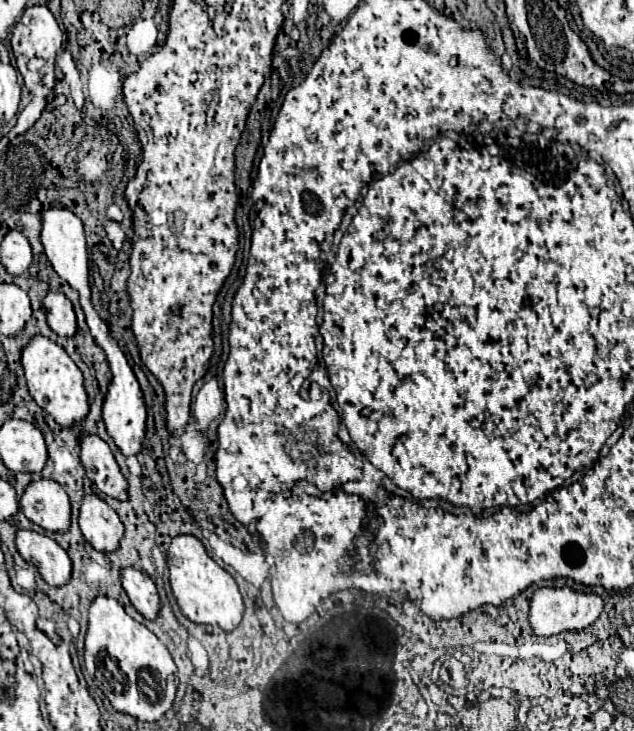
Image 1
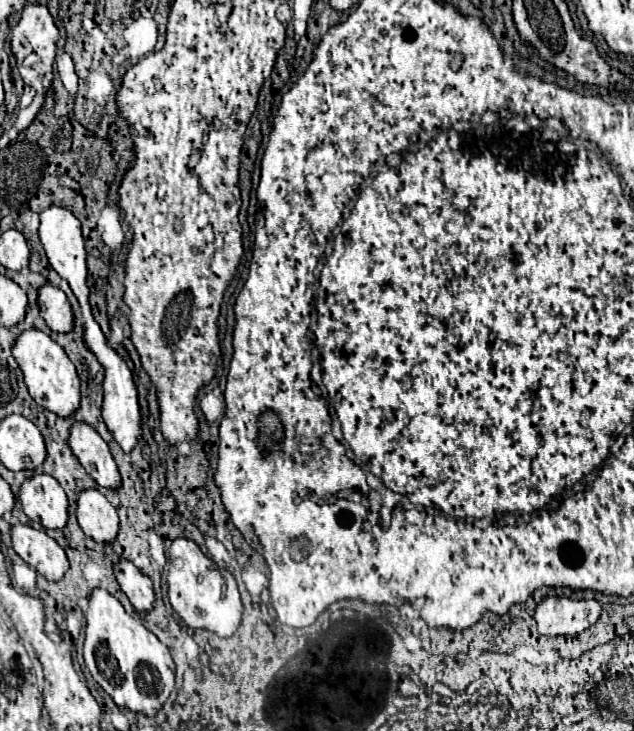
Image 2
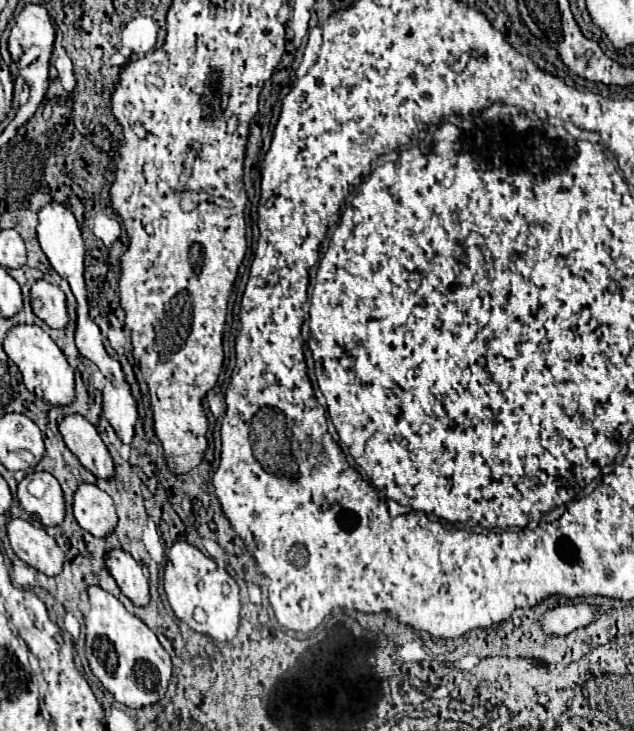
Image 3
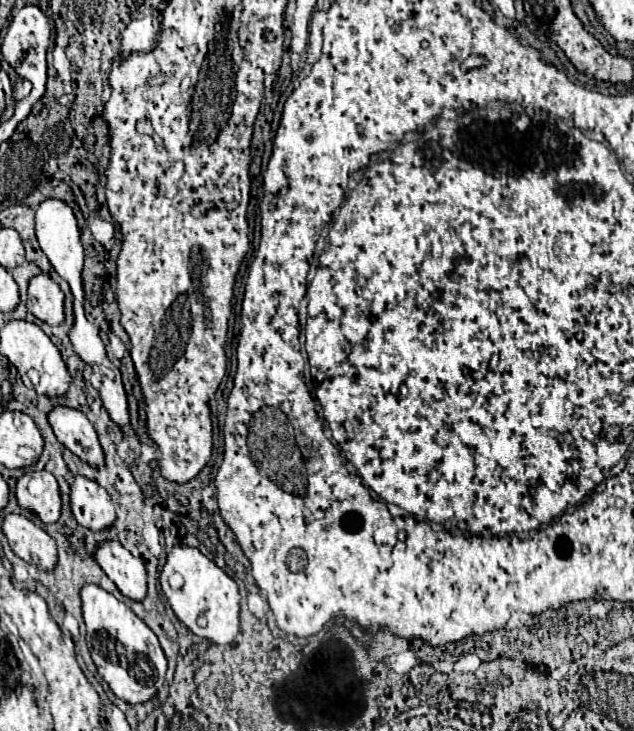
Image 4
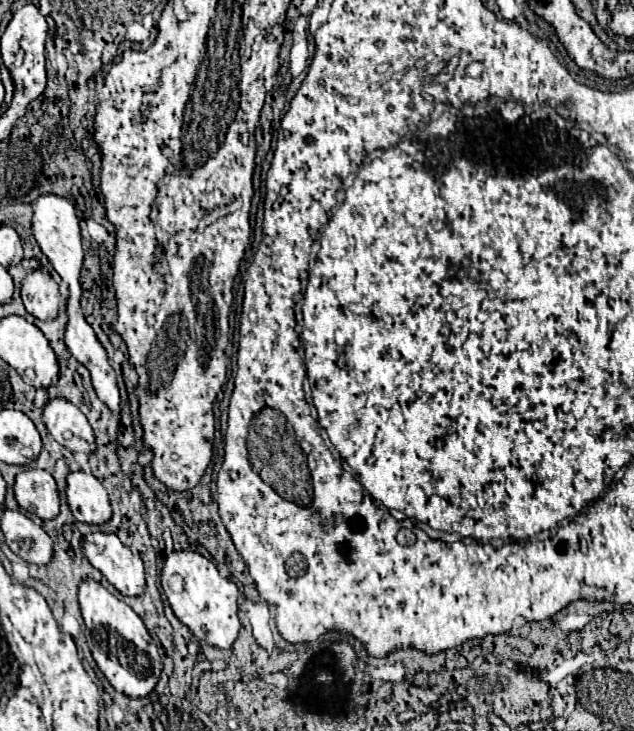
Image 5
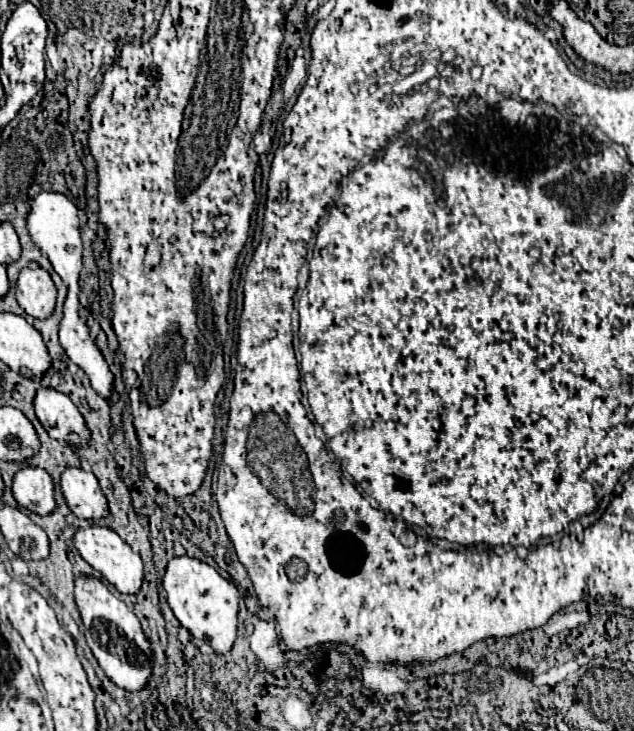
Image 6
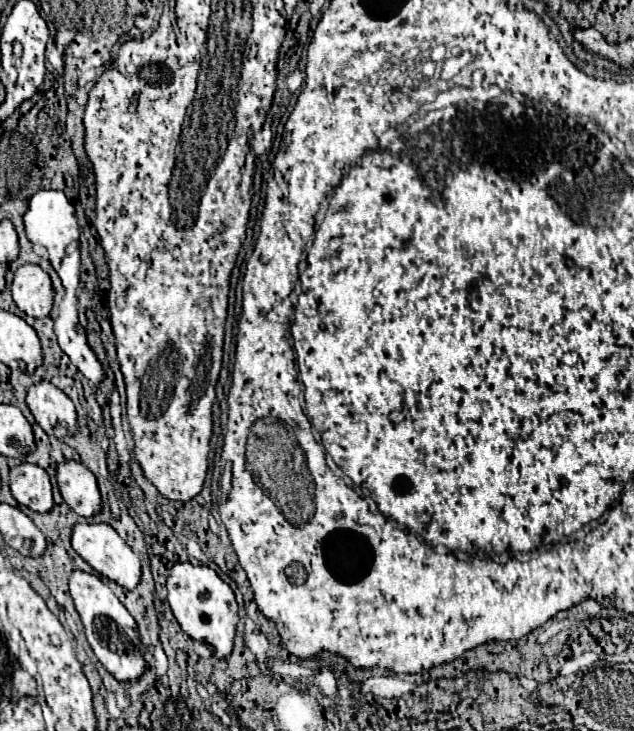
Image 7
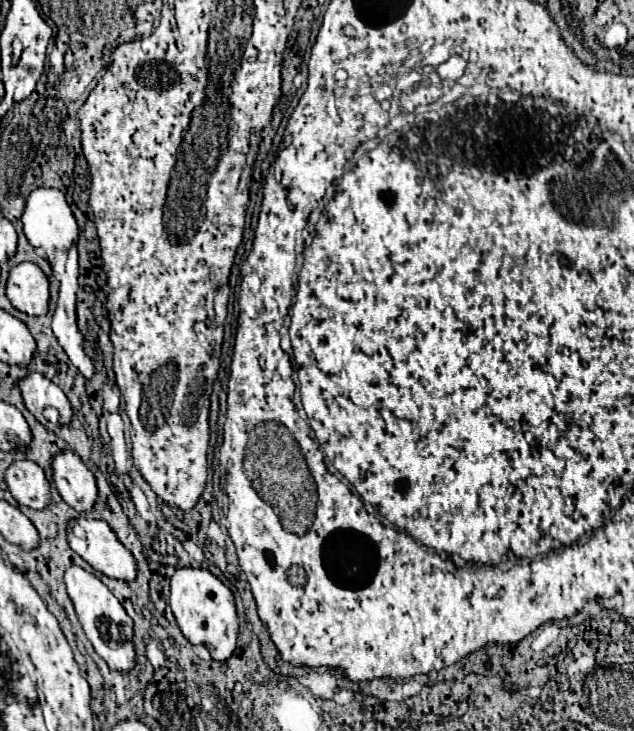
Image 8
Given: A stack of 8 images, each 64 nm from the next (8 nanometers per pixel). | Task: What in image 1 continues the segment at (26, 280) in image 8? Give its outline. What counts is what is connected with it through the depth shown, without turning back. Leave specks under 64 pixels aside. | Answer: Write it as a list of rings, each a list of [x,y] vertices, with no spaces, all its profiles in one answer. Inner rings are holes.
[[[48,292],[48,296],[44,298],[44,308],[46,308],[48,324],[54,334],[70,338],[78,332],[72,302],[62,292]]]

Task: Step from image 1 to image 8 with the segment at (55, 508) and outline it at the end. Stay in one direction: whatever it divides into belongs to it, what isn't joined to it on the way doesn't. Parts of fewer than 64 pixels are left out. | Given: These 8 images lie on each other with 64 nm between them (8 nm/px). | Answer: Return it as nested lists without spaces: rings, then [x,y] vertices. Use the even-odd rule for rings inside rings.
[[[14,462],[6,472],[6,484],[20,506],[44,510],[50,504],[50,484],[36,462]]]

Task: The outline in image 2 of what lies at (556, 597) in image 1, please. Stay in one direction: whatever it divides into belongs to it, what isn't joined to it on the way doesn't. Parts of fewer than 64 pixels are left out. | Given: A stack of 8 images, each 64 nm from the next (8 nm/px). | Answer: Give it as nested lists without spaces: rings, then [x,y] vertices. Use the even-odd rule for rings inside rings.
[[[546,596],[536,604],[534,620],[544,636],[580,634],[600,616],[600,602],[574,600],[568,596]]]

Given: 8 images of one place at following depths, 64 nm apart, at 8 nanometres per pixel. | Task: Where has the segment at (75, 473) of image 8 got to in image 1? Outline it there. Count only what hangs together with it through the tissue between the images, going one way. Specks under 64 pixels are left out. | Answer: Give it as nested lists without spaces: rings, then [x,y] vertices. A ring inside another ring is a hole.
[[[96,494],[84,496],[80,506],[80,530],[98,552],[114,552],[124,536],[118,514]]]

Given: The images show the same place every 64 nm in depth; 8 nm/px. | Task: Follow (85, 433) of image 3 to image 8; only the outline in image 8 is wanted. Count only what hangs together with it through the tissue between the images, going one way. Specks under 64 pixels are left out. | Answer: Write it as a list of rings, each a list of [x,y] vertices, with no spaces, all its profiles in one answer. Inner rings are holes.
[[[32,372],[28,378],[24,378],[24,380],[18,382],[18,384],[20,384],[20,390],[22,390],[22,398],[24,398],[26,408],[34,414],[34,418],[36,418],[40,424],[46,426],[46,430],[54,432],[54,430],[70,424],[70,420],[72,420],[70,400],[66,398],[66,394],[64,394],[52,380],[48,380],[48,378],[42,376],[42,374]],[[44,408],[56,408],[56,410],[58,410],[58,414],[60,414],[58,424],[60,424],[60,426],[54,426],[54,424],[50,424],[50,422],[44,418],[44,414],[42,414]]]

